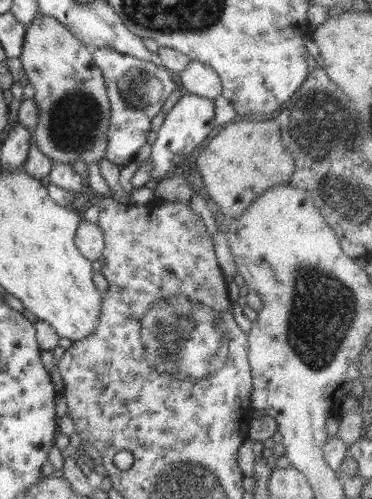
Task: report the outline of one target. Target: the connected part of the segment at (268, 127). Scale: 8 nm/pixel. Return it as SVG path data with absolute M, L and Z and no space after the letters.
M242 119L224 125L208 146L200 150L196 160L197 172L205 184L206 197L216 202L218 210L231 220L244 214L248 206L272 186L290 184L294 168L294 157L282 145L276 119L257 122Z

